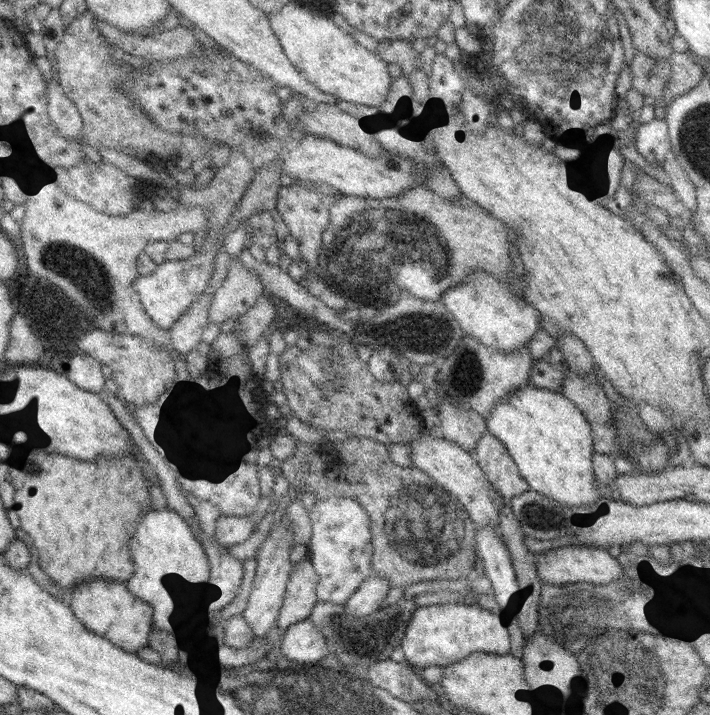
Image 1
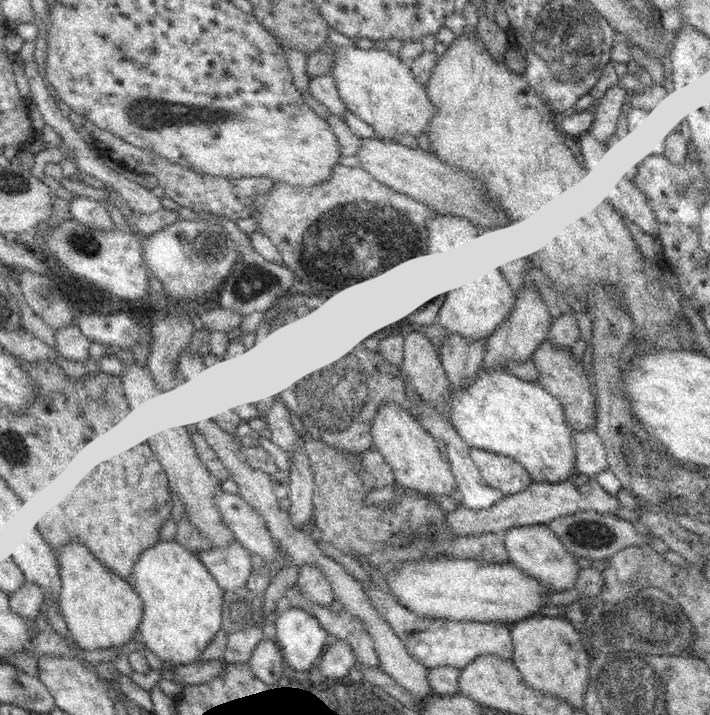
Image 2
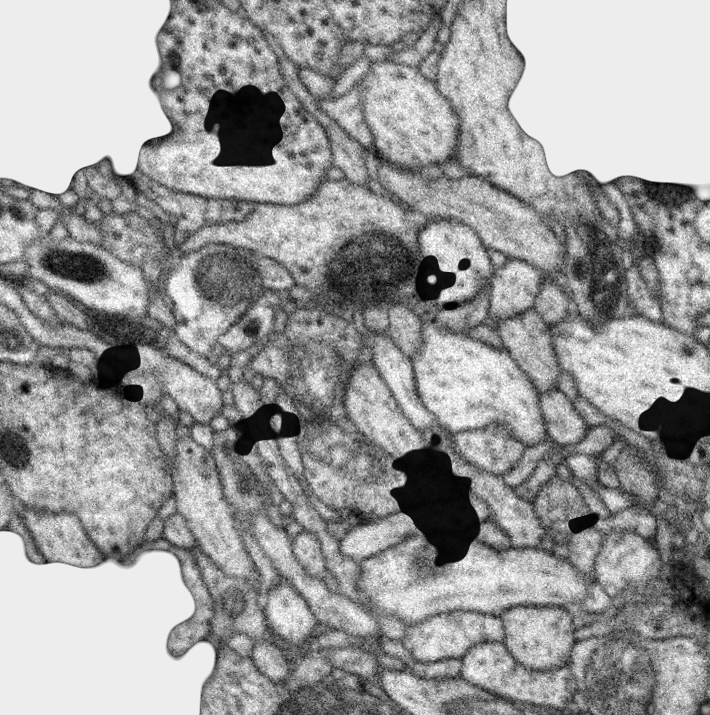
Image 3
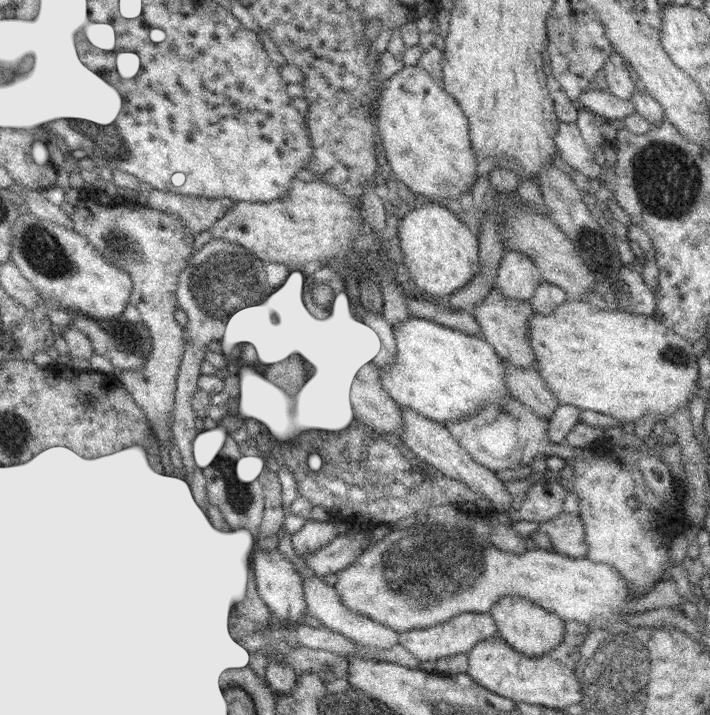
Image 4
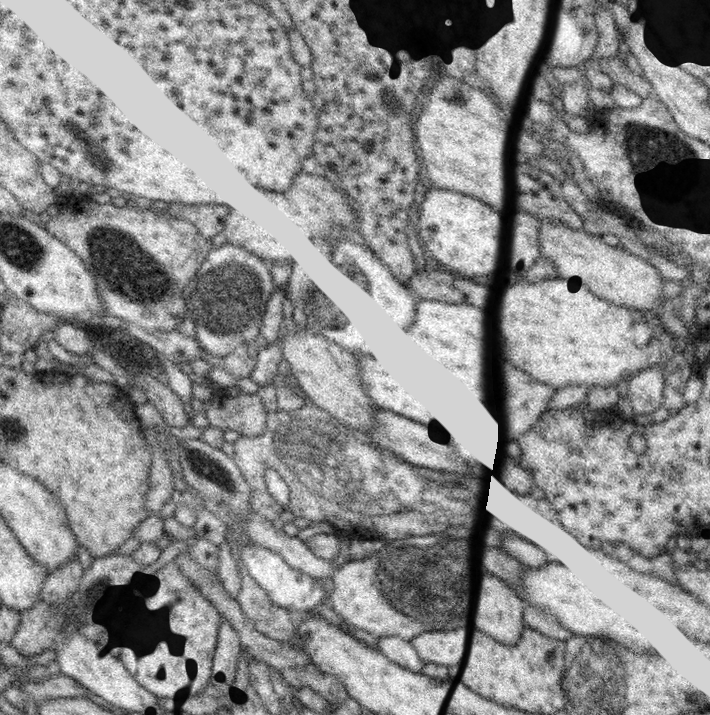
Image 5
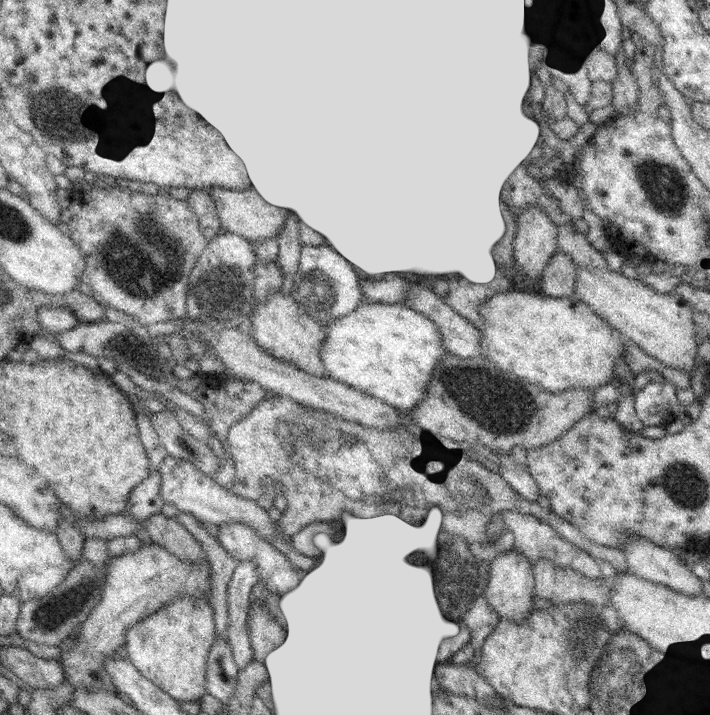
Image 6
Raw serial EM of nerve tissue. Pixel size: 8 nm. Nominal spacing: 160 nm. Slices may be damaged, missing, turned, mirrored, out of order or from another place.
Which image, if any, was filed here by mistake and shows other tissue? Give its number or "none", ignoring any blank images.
none

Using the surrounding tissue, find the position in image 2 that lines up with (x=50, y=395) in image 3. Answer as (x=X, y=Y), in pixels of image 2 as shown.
(x=40, y=379)

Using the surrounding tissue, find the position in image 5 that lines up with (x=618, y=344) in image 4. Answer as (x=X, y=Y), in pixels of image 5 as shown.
(x=612, y=324)

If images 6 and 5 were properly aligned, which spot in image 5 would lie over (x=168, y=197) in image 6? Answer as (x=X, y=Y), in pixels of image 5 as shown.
(x=167, y=208)

